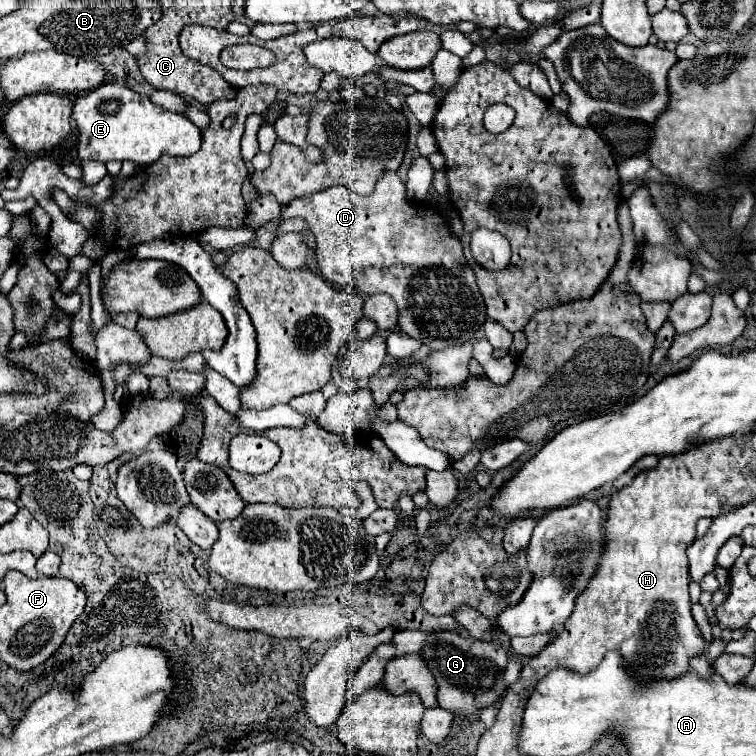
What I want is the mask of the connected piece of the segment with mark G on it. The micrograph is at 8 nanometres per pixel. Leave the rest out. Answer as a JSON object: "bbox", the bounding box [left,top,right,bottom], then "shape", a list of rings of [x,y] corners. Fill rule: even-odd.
{"bbox":[420,631,506,715],"shape":[[[438,631],[432,633],[424,647],[420,649],[422,659],[426,661],[430,673],[438,683],[438,703],[442,709],[460,715],[476,715],[480,709],[498,705],[506,685],[504,685],[504,669],[506,669],[506,651],[496,639],[464,639],[458,633]]]}

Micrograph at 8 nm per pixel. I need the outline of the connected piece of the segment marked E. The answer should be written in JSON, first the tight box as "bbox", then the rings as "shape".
{"bbox":[72,83,202,167],"shape":[[[106,83],[76,99],[72,119],[80,131],[78,157],[84,161],[134,161],[144,167],[162,155],[190,157],[200,149],[202,131],[180,113],[162,109],[150,97],[132,91],[126,85]]]}

